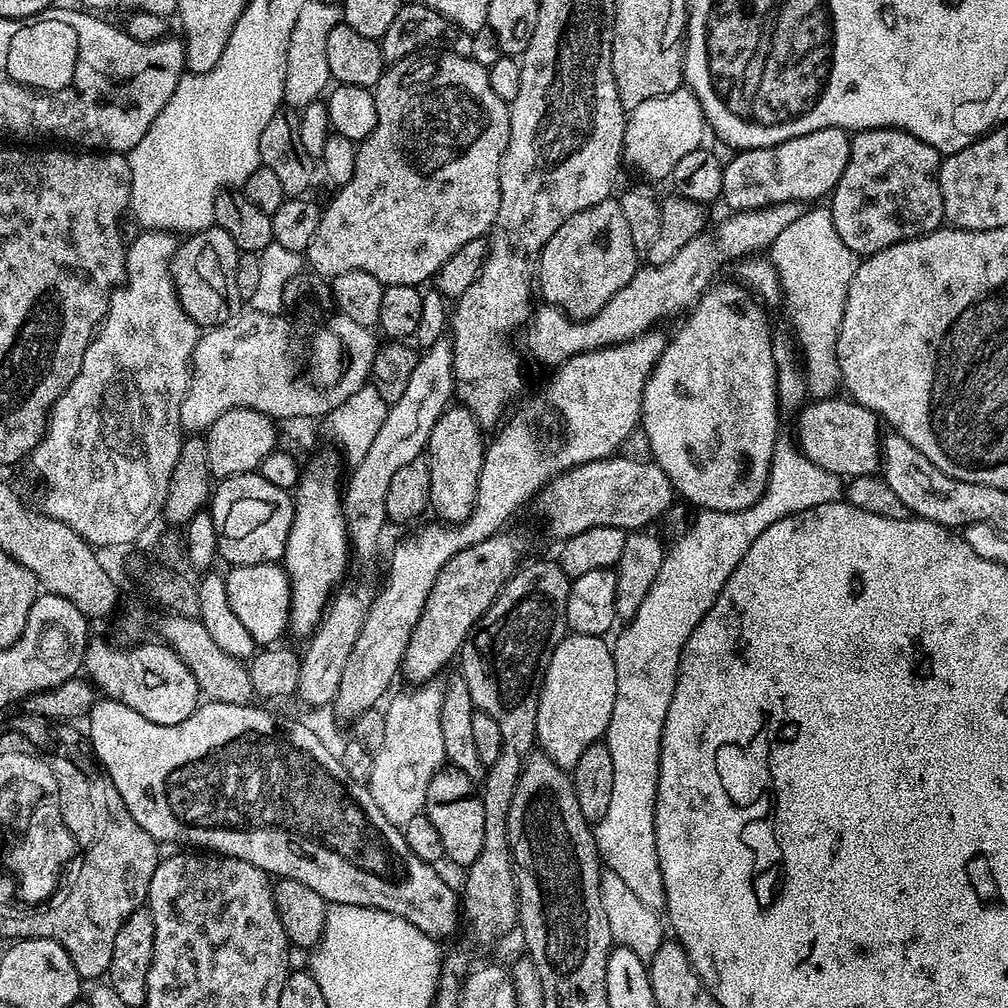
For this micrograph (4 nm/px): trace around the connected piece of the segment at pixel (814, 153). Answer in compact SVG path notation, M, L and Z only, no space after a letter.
M823 128L795 136L786 142L778 142L774 146L746 148L733 156L736 157L724 164L720 191L723 203L728 203L733 213L758 210L782 202L820 202L823 196L825 199L836 189L838 178L842 178L842 170L846 170L846 162L850 158L850 136L842 128Z

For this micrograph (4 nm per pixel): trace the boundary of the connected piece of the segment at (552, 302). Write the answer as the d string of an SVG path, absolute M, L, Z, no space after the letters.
M609 198L598 202L589 208L578 210L546 242L546 246L540 251L540 258L536 261L536 275L534 277L535 287L545 305L560 308L571 320L588 320L598 310L602 310L622 286L634 278L638 267L638 253L634 242L630 238L630 226L626 223L626 217L622 215L622 206L619 199Z

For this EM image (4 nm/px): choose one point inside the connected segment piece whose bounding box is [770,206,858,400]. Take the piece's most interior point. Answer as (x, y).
(814, 266)

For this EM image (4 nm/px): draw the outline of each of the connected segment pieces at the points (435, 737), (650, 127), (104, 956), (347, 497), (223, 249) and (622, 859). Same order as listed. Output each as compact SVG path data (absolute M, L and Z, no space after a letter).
M429 682L409 687L409 692L400 692L387 701L388 708L384 712L386 734L382 737L382 746L374 752L374 770L370 770L370 782L366 786L370 798L374 798L374 806L386 814L391 824L402 826L410 822L410 818L421 815L426 802L426 790L430 786L435 772L445 767L442 750L442 698L445 685L440 682Z
M681 86L670 94L658 98L646 98L642 106L627 113L624 125L624 150L622 160L636 172L641 172L648 180L667 181L674 166L705 143L706 121L698 98L687 86Z
M109 782L103 793L108 800L106 802L106 826L100 828L95 842L83 849L84 857L80 856L75 861L76 869L70 874L68 872L60 880L48 900L20 907L22 910L12 908L4 920L6 927L20 932L16 934L23 934L28 938L37 936L61 944L66 954L70 954L70 962L74 962L74 970L78 970L81 981L84 982L99 981L107 973L110 958L114 956L114 937L122 927L122 922L126 922L126 918L130 918L134 910L145 907L150 890L150 878L154 878L154 870L160 865L162 859L162 852L156 849L159 848L158 841L146 830L142 830L138 822L134 822L130 810L126 810L126 802L120 800L116 787Z
M445 338L434 342L434 346L423 349L419 353L414 374L410 374L410 383L402 393L402 398L398 398L396 404L391 405L386 414L386 422L382 422L382 430L378 430L370 450L366 450L366 458L358 462L351 469L352 477L345 483L342 488L342 503L344 506L344 521L348 527L348 543L350 552L353 557L360 560L372 560L380 552L380 531L383 530L384 524L389 523L386 514L386 489L390 487L390 481L393 480L394 474L406 466L406 462L414 462L414 458L424 456L430 430L434 430L434 422L443 414L444 409L453 403L454 393L456 390L456 379L454 378L454 358L452 357L452 341Z
M213 226L191 233L185 240L188 241L185 244L183 241L171 258L172 281L182 310L186 310L189 318L204 330L235 320L242 311L238 281L234 278L241 254L241 249L236 248L237 237Z
M784 434L777 435L766 490L760 495L758 502L741 512L697 511L692 525L665 551L662 570L658 570L658 578L654 586L650 586L650 594L646 594L642 606L638 606L638 614L634 614L634 618L621 627L624 629L621 630L616 644L614 640L612 657L616 671L616 697L607 735L620 736L620 741L614 744L616 777L613 793L610 795L610 806L607 807L605 816L595 825L594 839L603 867L618 874L618 878L622 878L622 882L626 882L626 886L630 886L630 890L638 894L638 899L658 914L664 912L666 902L666 886L662 882L662 870L654 842L658 762L662 746L662 726L666 722L666 710L670 710L670 698L674 698L676 675L686 638L690 638L694 626L698 626L710 606L714 606L722 586L726 586L730 574L734 574L738 562L742 562L746 550L750 550L754 538L758 538L758 534L762 534L766 526L802 510L839 500L845 492L846 484L841 477L830 474L830 470L822 470L822 466L814 466L814 462L810 462L810 458L806 458L793 441L791 444Z

